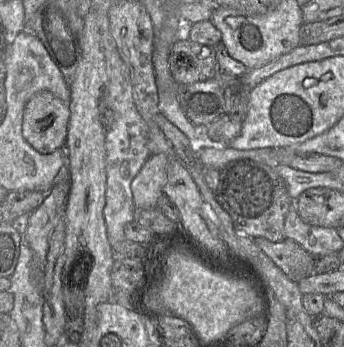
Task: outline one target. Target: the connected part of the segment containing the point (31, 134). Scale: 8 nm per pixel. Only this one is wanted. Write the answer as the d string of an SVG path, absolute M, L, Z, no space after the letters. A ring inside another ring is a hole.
M39 91L25 106L23 137L37 152L51 154L64 147L69 118L68 103L49 91Z

